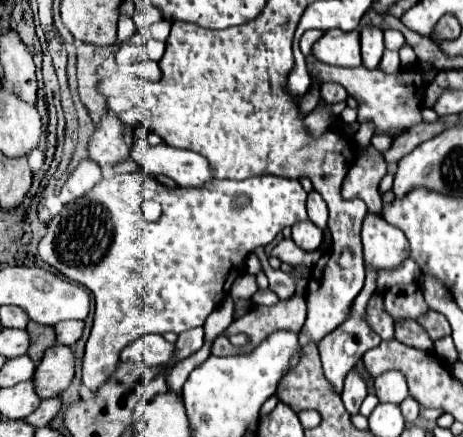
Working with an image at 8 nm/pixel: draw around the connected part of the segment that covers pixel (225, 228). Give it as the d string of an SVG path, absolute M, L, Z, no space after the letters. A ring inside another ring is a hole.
M141 169L133 171L133 173L125 173L125 175L113 175L109 179L101 179L101 183L97 183L93 189L89 189L89 193L85 193L83 197L75 199L73 203L67 203L63 207L63 211L53 217L47 225L47 233L45 237L39 241L39 257L49 263L51 267L55 267L61 275L65 275L67 279L71 281L77 281L81 283L83 287L87 287L93 297L95 297L95 319L93 319L93 327L91 327L91 335L87 339L87 345L85 345L85 355L83 355L83 383L87 389L99 389L103 383L105 383L105 377L109 377L109 373L115 369L117 361L119 361L119 353L125 345L129 345L133 339L141 337L141 335L147 335L147 333L167 333L167 331L173 331L173 333L183 333L183 331L189 331L189 329L195 329L195 327L201 327L205 323L205 319L209 317L209 313L221 305L221 301L227 297L229 293L229 287L231 283L243 275L243 271L237 271L247 255L259 247L259 245L267 245L275 239L275 235L279 231L283 231L283 227L291 227L299 221L305 221L307 219L307 209L305 209L305 199L307 199L307 193L305 189L301 187L301 183L297 179L285 179L285 177L277 177L277 175L261 175L261 177L253 177L253 179L245 179L245 181L229 181L229 179L211 179L209 183L201 185L201 187L165 187L161 185L155 177L149 177L149 173L141 173ZM143 199L153 199L157 203L161 203L161 217L157 221L147 221L143 217L143 211L141 211L141 205L143 205Z

